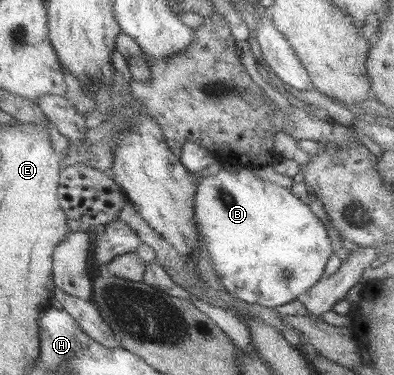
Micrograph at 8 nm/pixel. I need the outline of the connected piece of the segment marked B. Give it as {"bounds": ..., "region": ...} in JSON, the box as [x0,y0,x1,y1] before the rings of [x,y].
{"bounds":[194,165,334,309],"region":[[[251,165],[236,171],[222,168],[215,175],[201,178],[194,195],[194,221],[221,285],[233,297],[250,304],[276,309],[279,305],[297,300],[301,293],[311,290],[325,275],[325,264],[334,254],[328,229],[322,219],[289,188],[255,175]]]}

